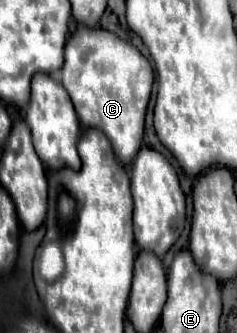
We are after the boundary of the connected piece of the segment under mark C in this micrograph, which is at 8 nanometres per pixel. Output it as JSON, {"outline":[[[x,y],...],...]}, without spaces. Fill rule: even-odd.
{"outline":[[[79,25],[65,45],[61,83],[75,105],[77,117],[83,127],[101,129],[109,137],[123,165],[129,165],[141,147],[145,113],[153,87],[151,71],[151,63],[133,45],[105,29],[87,29]]]}

